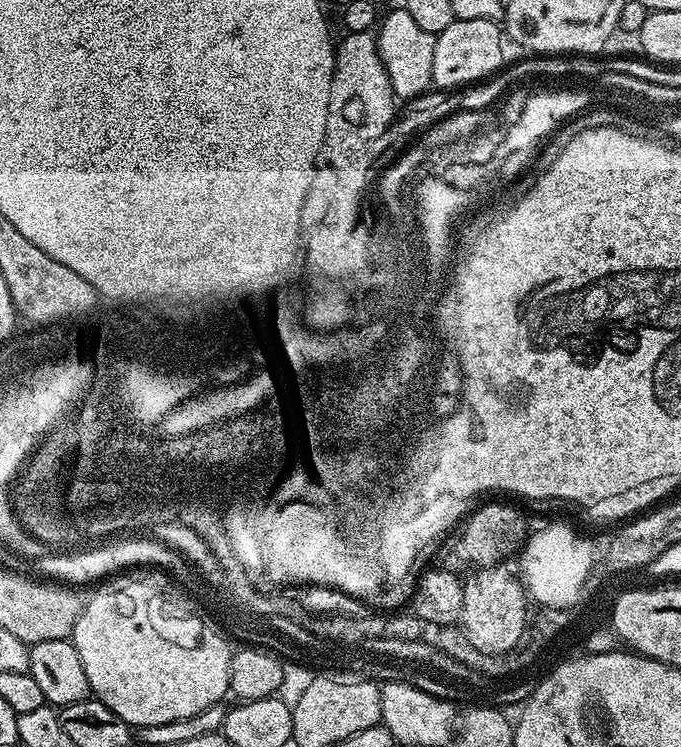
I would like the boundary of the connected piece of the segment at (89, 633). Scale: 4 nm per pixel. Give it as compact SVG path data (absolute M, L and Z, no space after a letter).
M135 567L105 579L96 589L98 590L92 597L89 595L85 599L84 609L74 626L70 639L72 645L78 650L78 658L82 658L82 666L86 669L91 695L95 699L101 700L106 706L110 706L110 710L114 710L114 714L118 714L118 718L122 718L133 729L139 730L146 726L158 726L162 722L190 718L210 706L221 703L225 699L223 696L229 695L228 683L230 682L233 645L228 645L229 637L220 628L221 633L214 625L204 621L199 606L184 593L186 588L183 583L177 583L167 571L160 571L157 567Z

